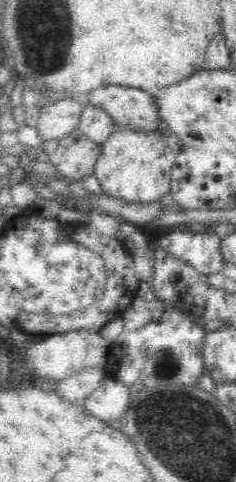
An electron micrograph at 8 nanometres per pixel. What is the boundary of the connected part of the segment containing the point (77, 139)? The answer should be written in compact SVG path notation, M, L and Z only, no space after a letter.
M82 128L71 131L63 139L44 140L42 146L53 167L68 181L93 184L95 163L101 155L102 144L90 140Z

